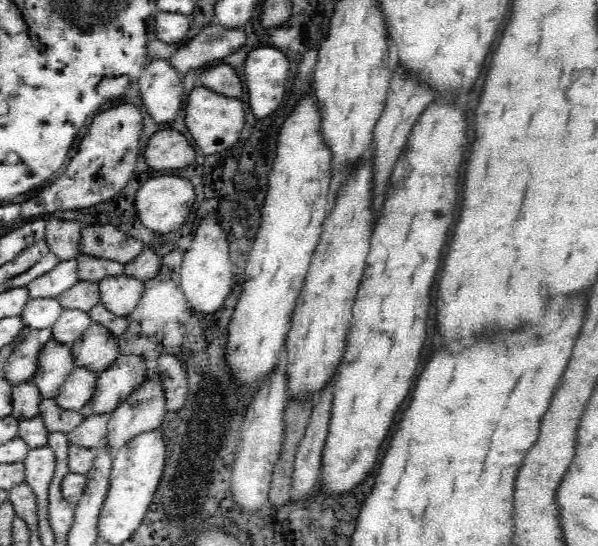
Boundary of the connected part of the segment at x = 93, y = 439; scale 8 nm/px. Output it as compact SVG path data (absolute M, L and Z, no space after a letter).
M96 414L86 417L74 430L66 433L70 444L84 448L99 446L107 434L111 414Z

